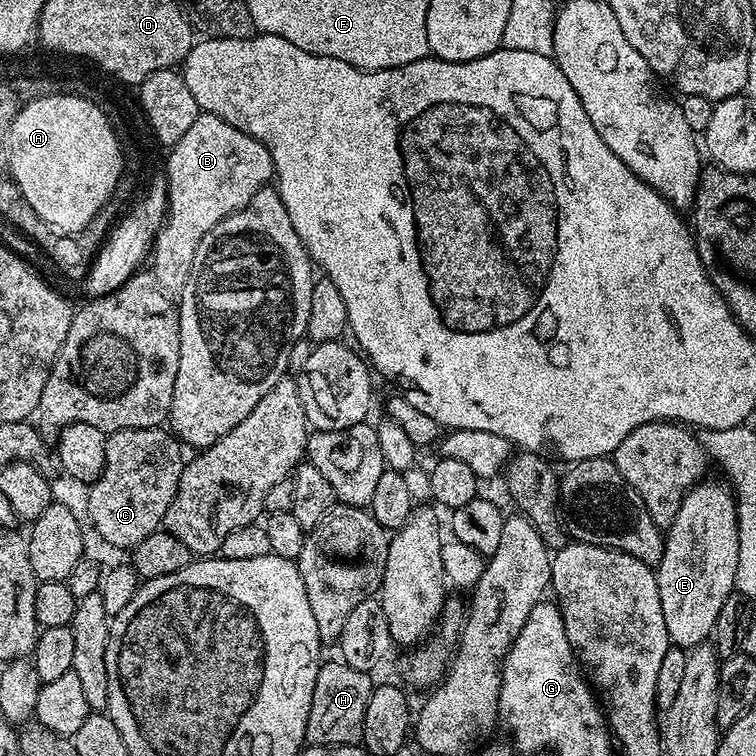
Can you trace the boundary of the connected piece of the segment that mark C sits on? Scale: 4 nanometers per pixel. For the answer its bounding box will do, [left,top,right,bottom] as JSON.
[87,426,186,550]

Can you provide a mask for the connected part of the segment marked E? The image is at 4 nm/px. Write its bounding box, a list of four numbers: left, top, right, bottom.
[654,478,737,650]

